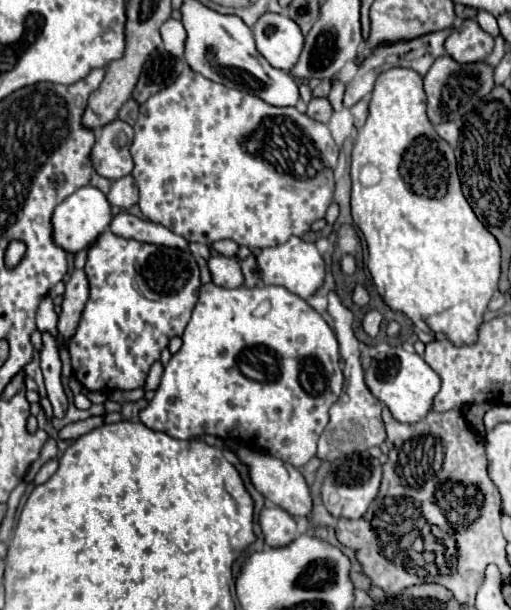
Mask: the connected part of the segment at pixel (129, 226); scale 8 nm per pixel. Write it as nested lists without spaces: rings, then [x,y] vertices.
[[[127,211],[113,215],[109,229],[111,229],[111,233],[115,233],[119,237],[135,239],[135,241],[141,241],[141,243],[155,243],[155,245],[179,247],[179,249],[187,247],[187,241],[183,237],[175,235],[173,231],[165,229],[163,225],[151,223],[147,219],[139,219],[135,215],[127,213]]]

